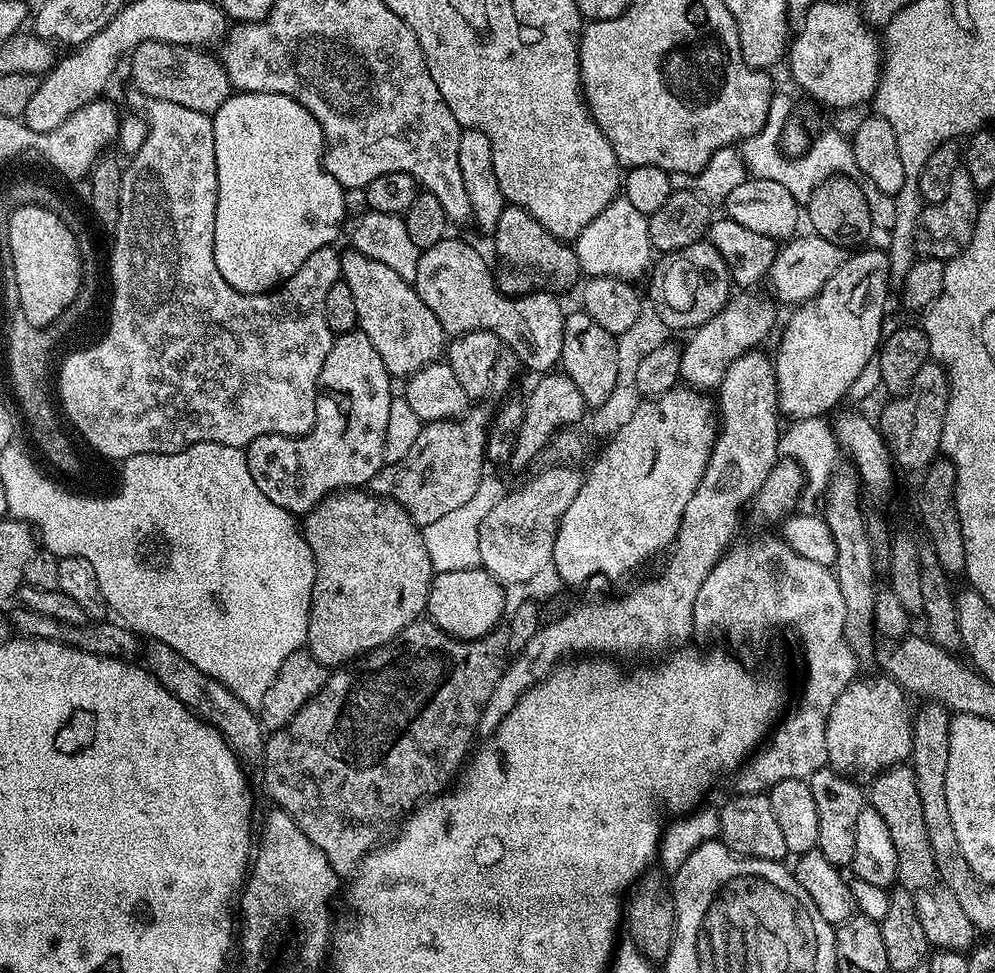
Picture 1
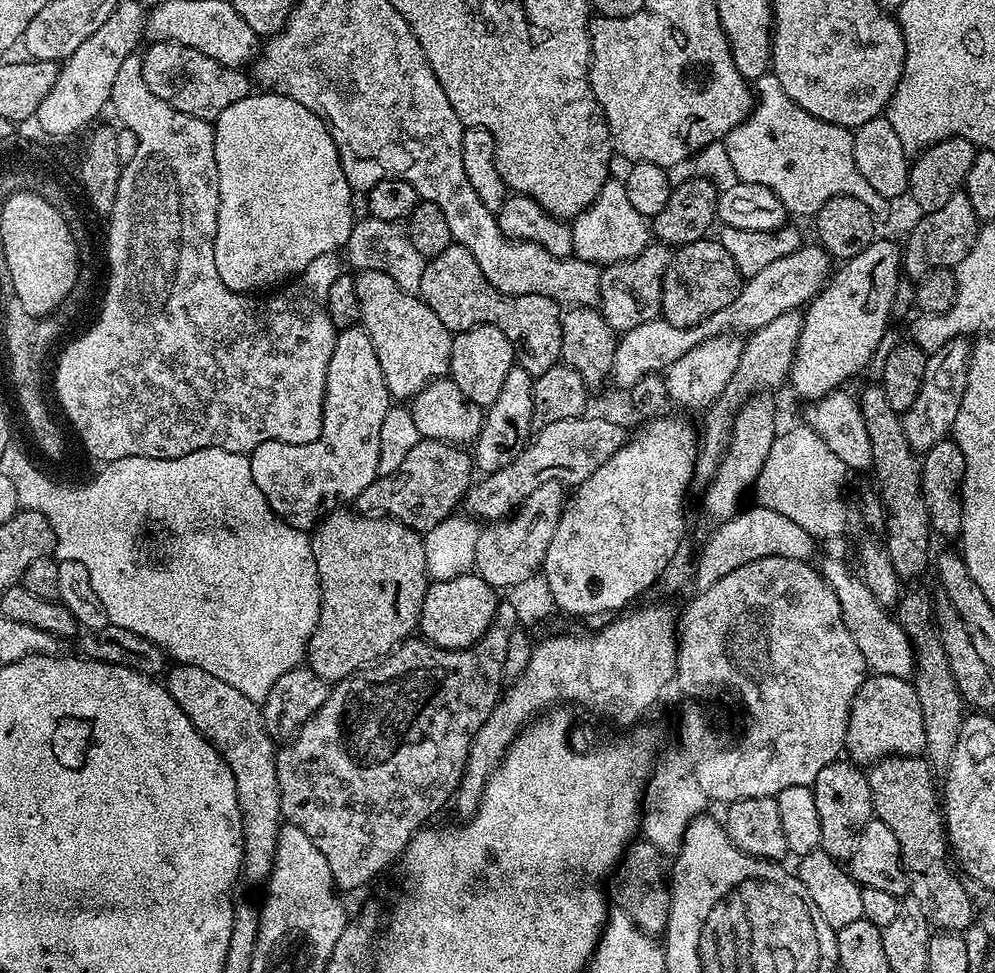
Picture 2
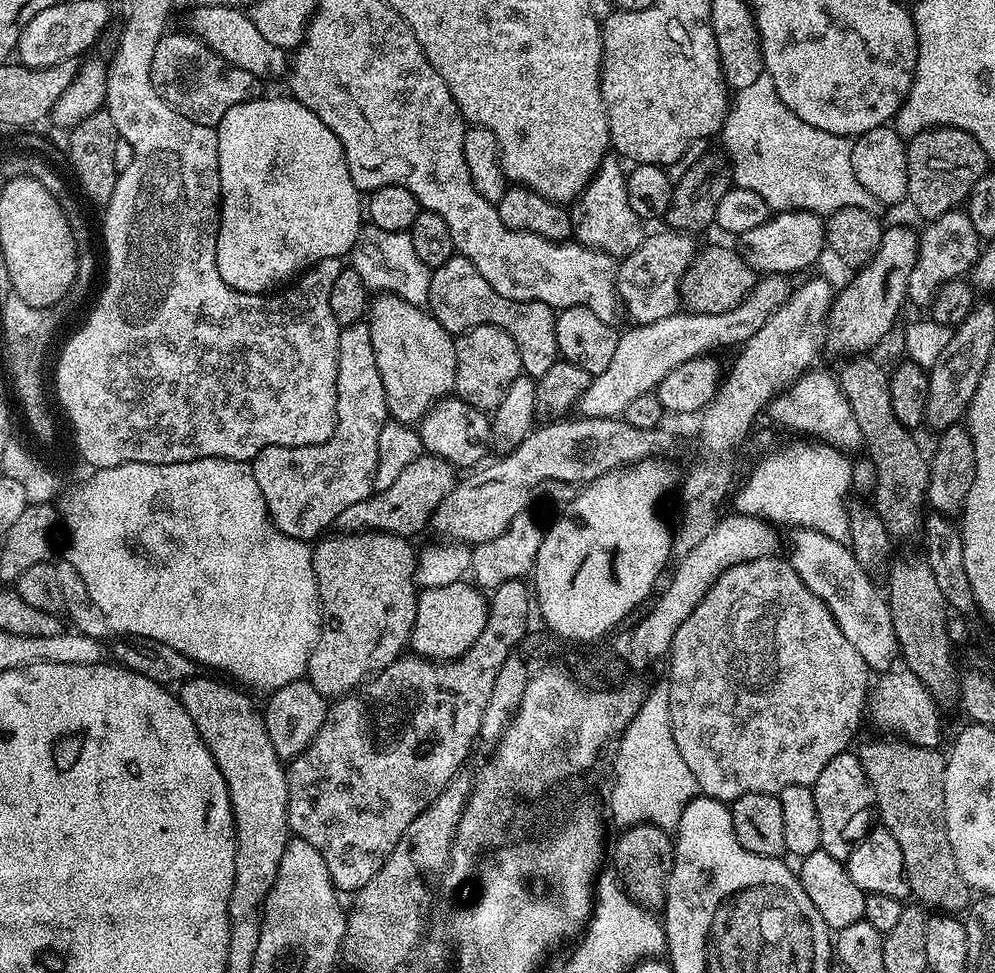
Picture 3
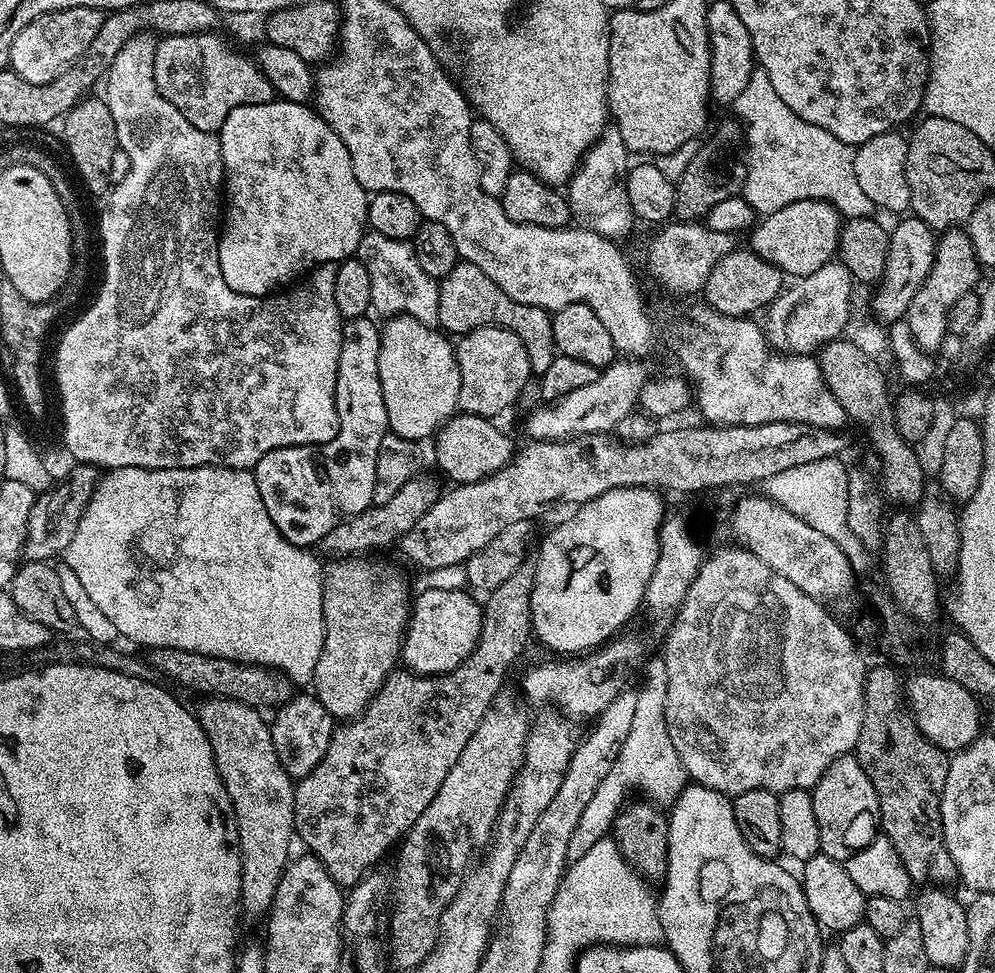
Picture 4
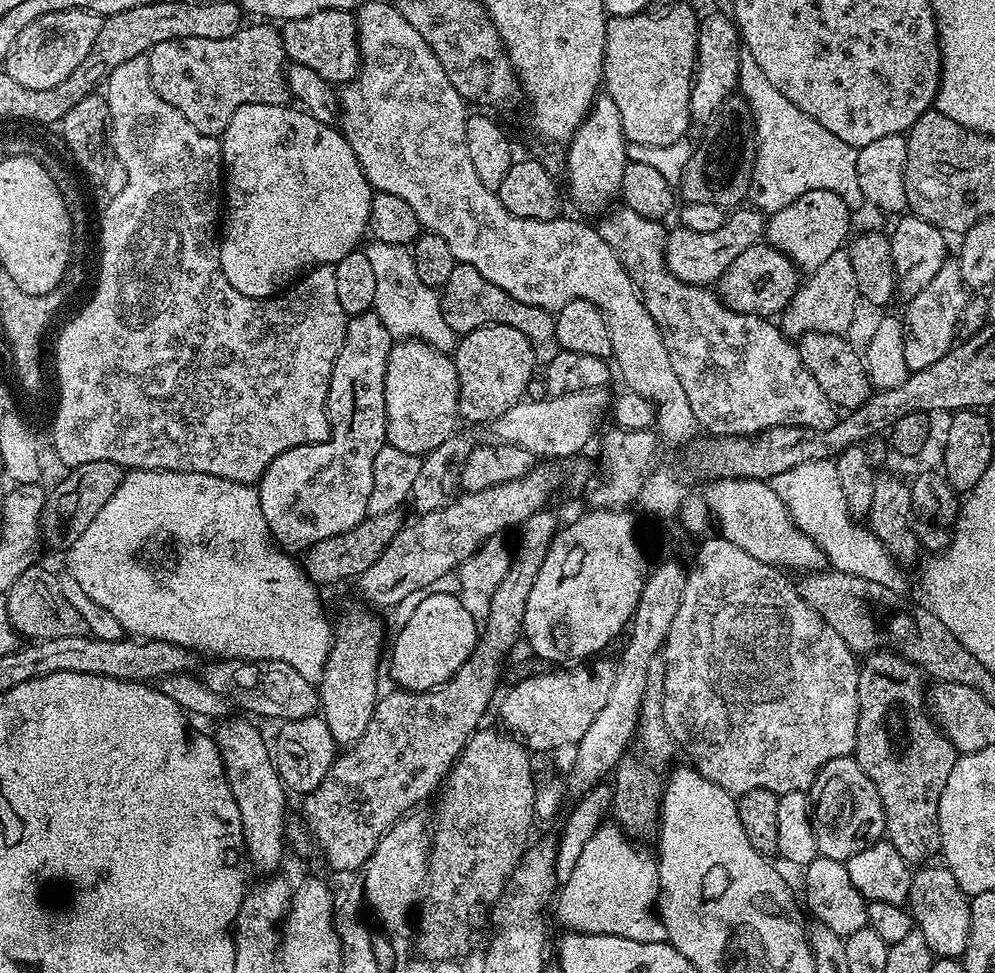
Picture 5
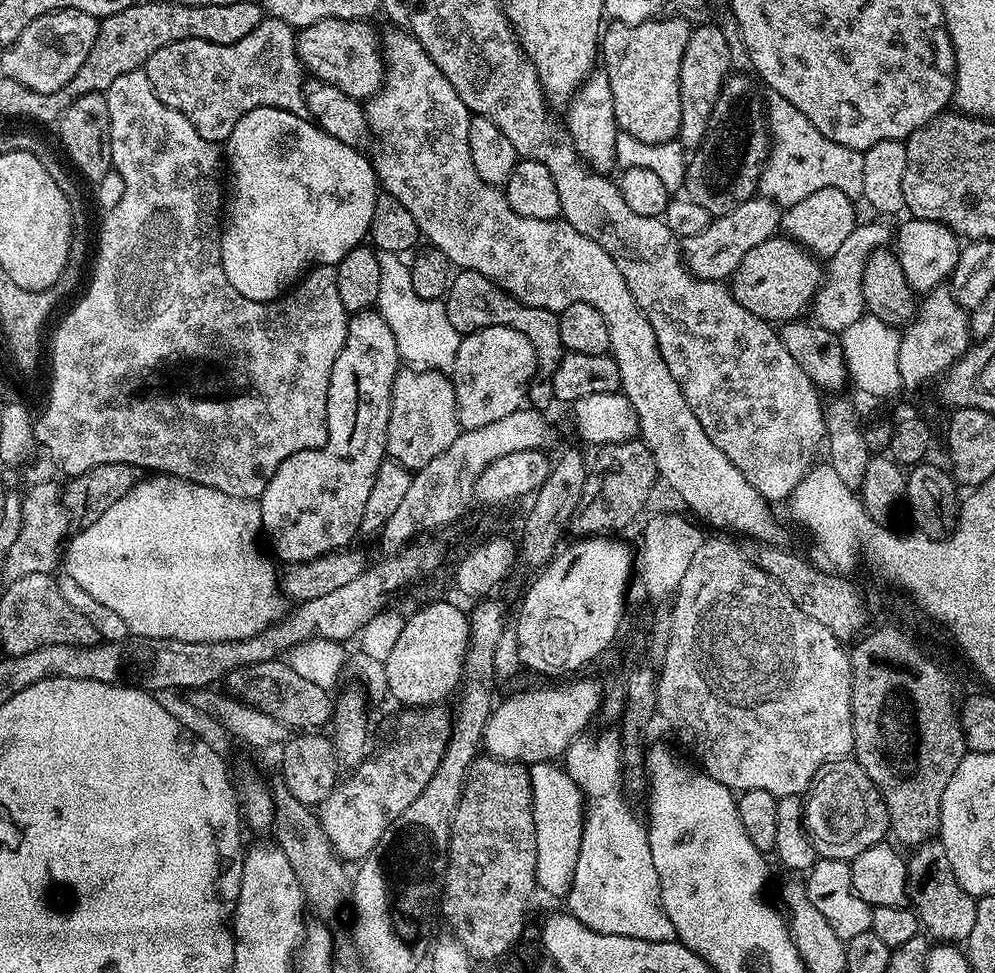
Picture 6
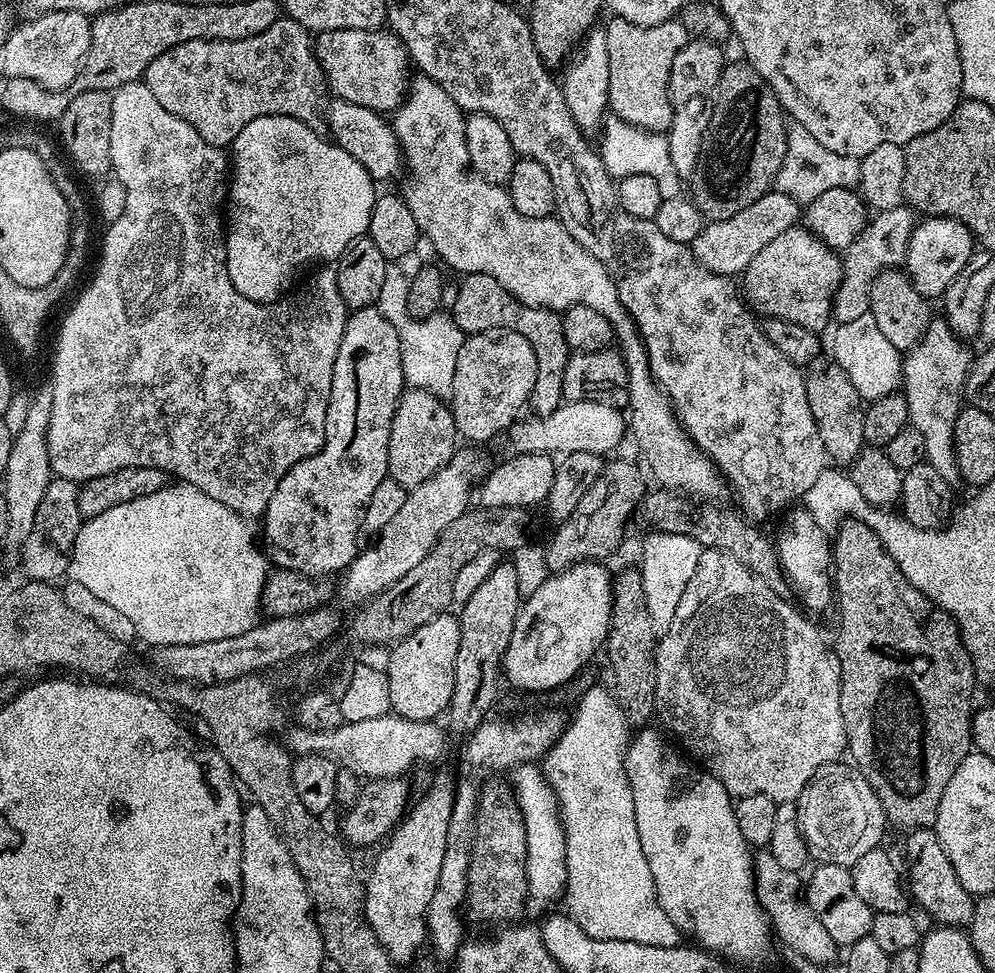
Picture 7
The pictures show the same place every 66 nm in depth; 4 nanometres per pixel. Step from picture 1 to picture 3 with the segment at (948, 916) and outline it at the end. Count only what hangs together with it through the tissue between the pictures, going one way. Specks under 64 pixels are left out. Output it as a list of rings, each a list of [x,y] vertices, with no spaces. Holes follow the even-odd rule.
[[[891,734],[885,735],[880,739],[884,740],[872,740],[869,744],[862,745],[861,748],[858,748],[858,755],[862,762],[862,770],[872,787],[872,793],[876,795],[875,811],[878,813],[879,823],[886,830],[890,830],[890,834],[894,834],[898,846],[902,846],[902,858],[904,859],[904,873],[908,879],[908,891],[921,905],[927,906],[929,909],[932,907],[932,910],[939,910],[944,914],[963,913],[970,903],[970,889],[968,883],[962,878],[962,874],[958,874],[958,862],[954,862],[954,850],[950,850],[950,838],[946,834],[946,814],[944,813],[945,753],[935,748],[923,748],[917,744],[911,744],[909,740],[901,740]]]

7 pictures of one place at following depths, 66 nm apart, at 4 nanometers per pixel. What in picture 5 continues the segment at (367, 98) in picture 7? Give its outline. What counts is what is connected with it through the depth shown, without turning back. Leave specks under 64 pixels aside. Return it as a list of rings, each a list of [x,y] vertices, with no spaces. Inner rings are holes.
[[[326,10],[306,18],[285,20],[280,37],[285,57],[292,64],[310,66],[310,70],[333,86],[343,86],[355,80],[360,70],[360,43],[356,40],[356,17],[351,11]]]

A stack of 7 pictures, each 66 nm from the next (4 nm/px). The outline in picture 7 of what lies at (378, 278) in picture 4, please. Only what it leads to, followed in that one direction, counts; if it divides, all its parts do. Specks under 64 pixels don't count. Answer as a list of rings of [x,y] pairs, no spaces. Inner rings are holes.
[[[389,266],[382,281],[382,294],[378,301],[380,312],[392,323],[400,339],[402,370],[408,388],[421,388],[441,398],[451,397],[454,382],[454,365],[458,362],[458,350],[462,350],[465,333],[452,321],[451,315],[435,312],[421,320],[408,312],[408,282],[400,266]]]

